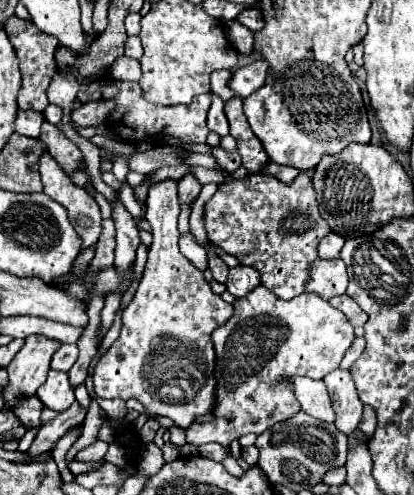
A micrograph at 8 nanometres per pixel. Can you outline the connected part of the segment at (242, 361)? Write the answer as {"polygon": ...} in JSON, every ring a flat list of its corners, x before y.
{"polygon":[[256,286,248,296,240,298,234,304,234,316,224,324,224,328,216,328,214,332,214,348,216,348,216,420,208,424,192,424,186,430,186,442,194,446,202,446,206,442,218,442,230,446,234,438,240,438,248,432,260,434,272,424,286,420,288,416,300,410,298,400,292,396,290,388,276,384,280,376,308,376,308,378,324,378,324,374,338,368,344,352,350,348,354,340,354,328,346,320,346,316,332,308,328,300,322,300,314,292,304,292,292,300,282,300,266,286]]}

